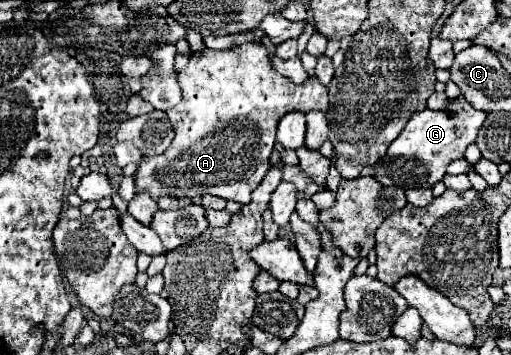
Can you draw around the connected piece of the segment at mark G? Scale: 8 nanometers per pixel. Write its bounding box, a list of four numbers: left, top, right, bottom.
[375,94,487,190]

